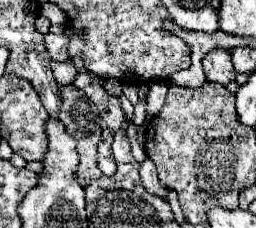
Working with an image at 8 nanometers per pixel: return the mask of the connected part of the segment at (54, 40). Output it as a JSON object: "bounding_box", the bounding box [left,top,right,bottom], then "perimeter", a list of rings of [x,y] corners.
{"bounding_box":[45,33,69,61],"perimeter":[[[55,33],[45,35],[45,47],[47,47],[53,61],[67,61],[69,59],[67,45],[69,45],[69,39],[65,35],[55,35]]]}

